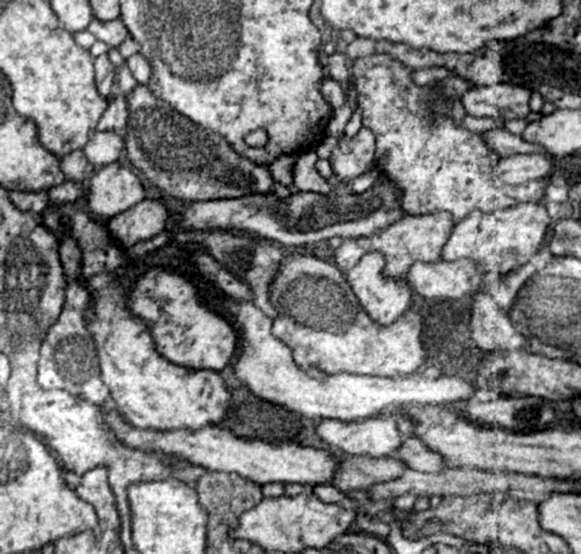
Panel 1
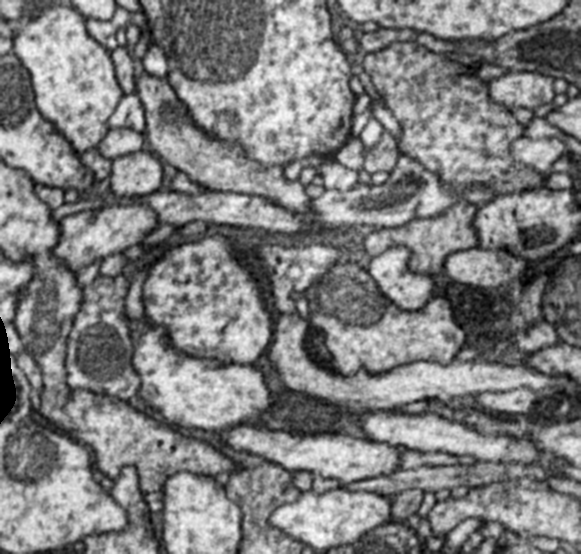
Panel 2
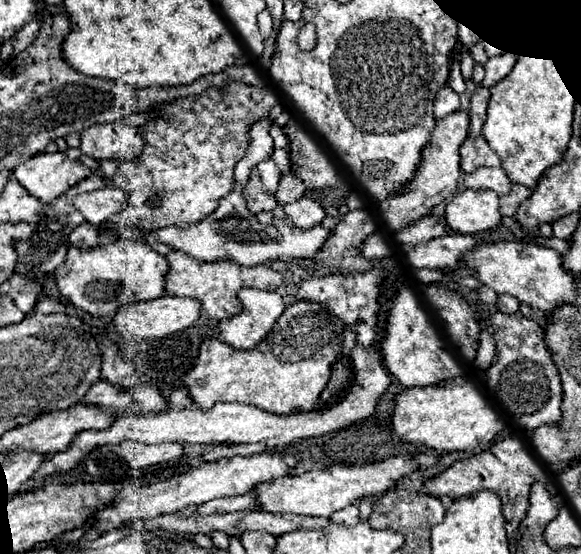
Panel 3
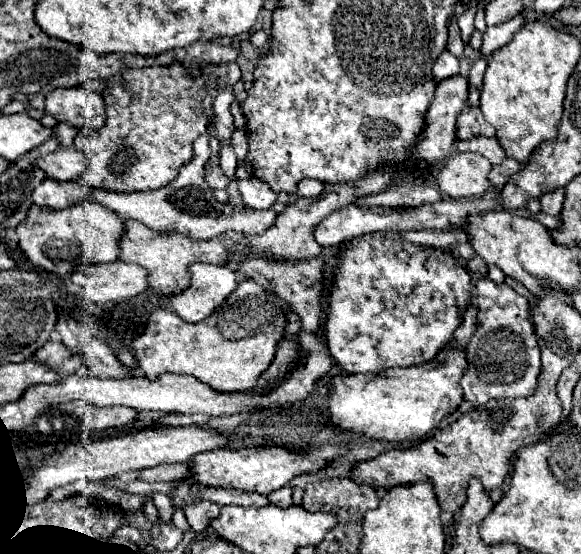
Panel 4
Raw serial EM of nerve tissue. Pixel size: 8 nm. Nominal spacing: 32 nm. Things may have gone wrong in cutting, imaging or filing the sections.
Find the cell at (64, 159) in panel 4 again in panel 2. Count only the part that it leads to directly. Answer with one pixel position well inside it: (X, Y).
(540, 155)

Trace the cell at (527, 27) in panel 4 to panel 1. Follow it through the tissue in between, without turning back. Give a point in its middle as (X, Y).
(54, 81)

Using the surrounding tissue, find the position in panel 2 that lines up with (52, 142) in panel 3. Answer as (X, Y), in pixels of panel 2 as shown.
(580, 86)

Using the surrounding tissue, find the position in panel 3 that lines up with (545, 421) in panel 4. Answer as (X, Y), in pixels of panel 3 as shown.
(572, 446)

